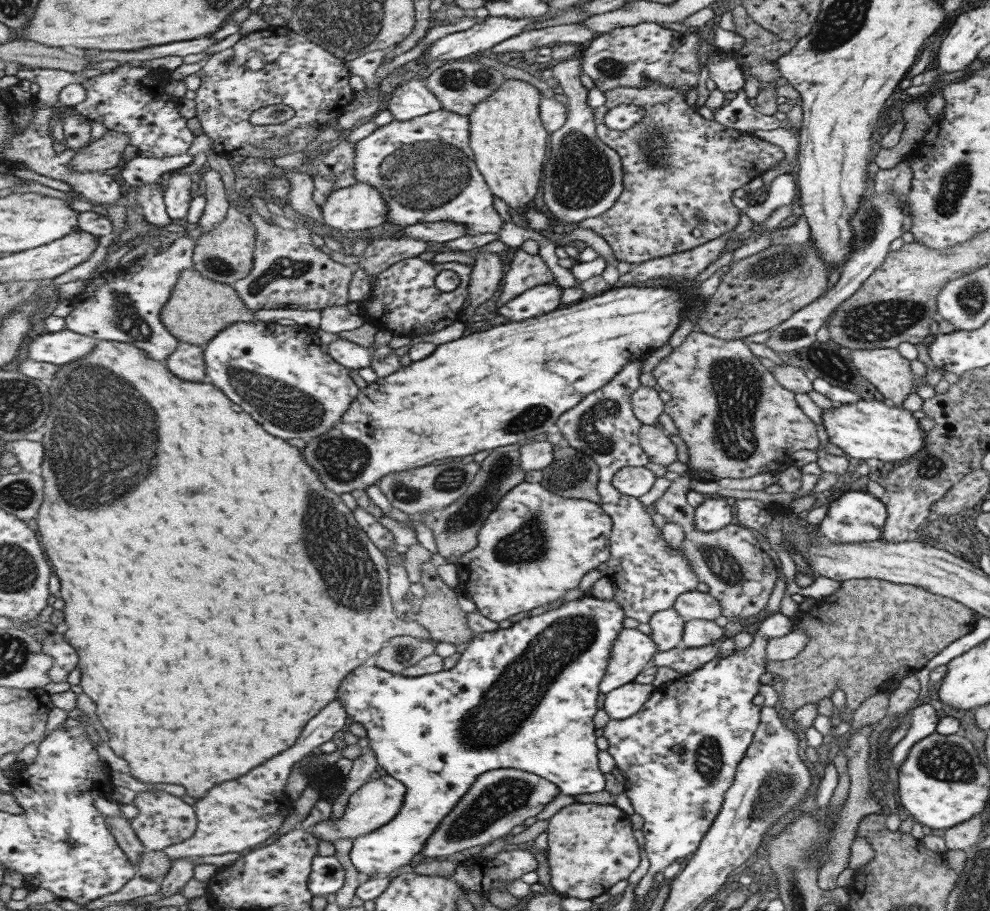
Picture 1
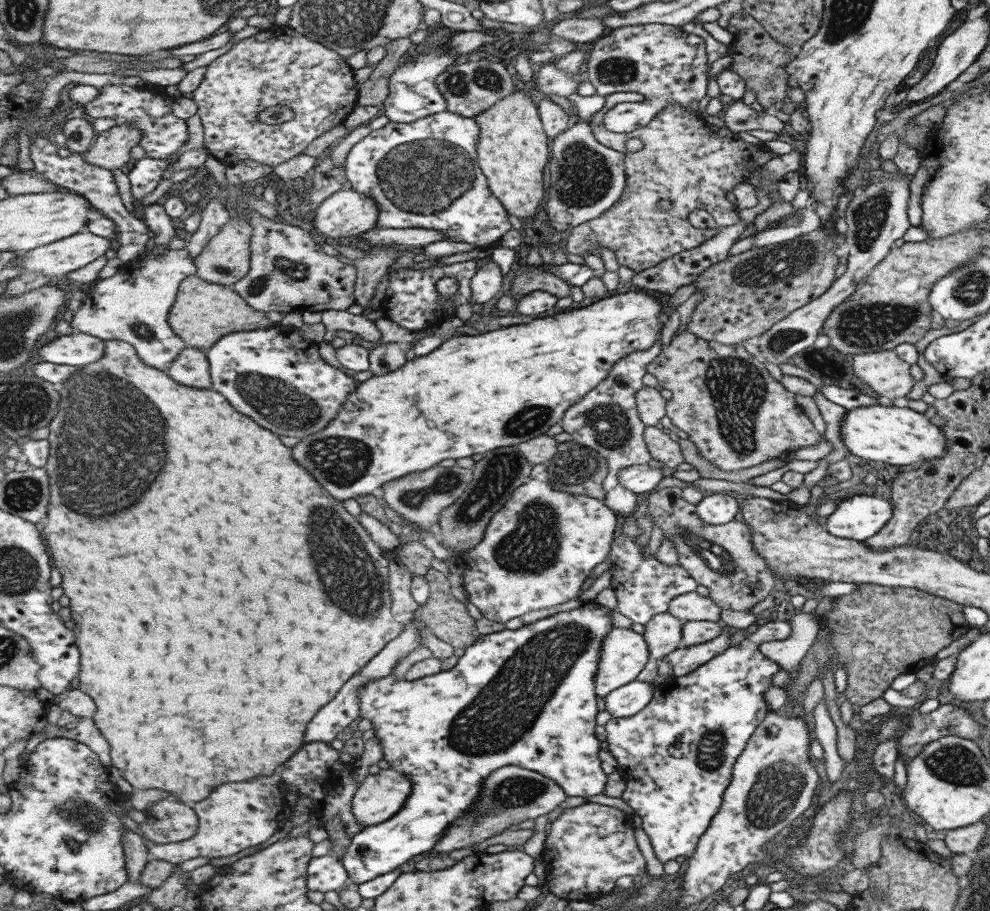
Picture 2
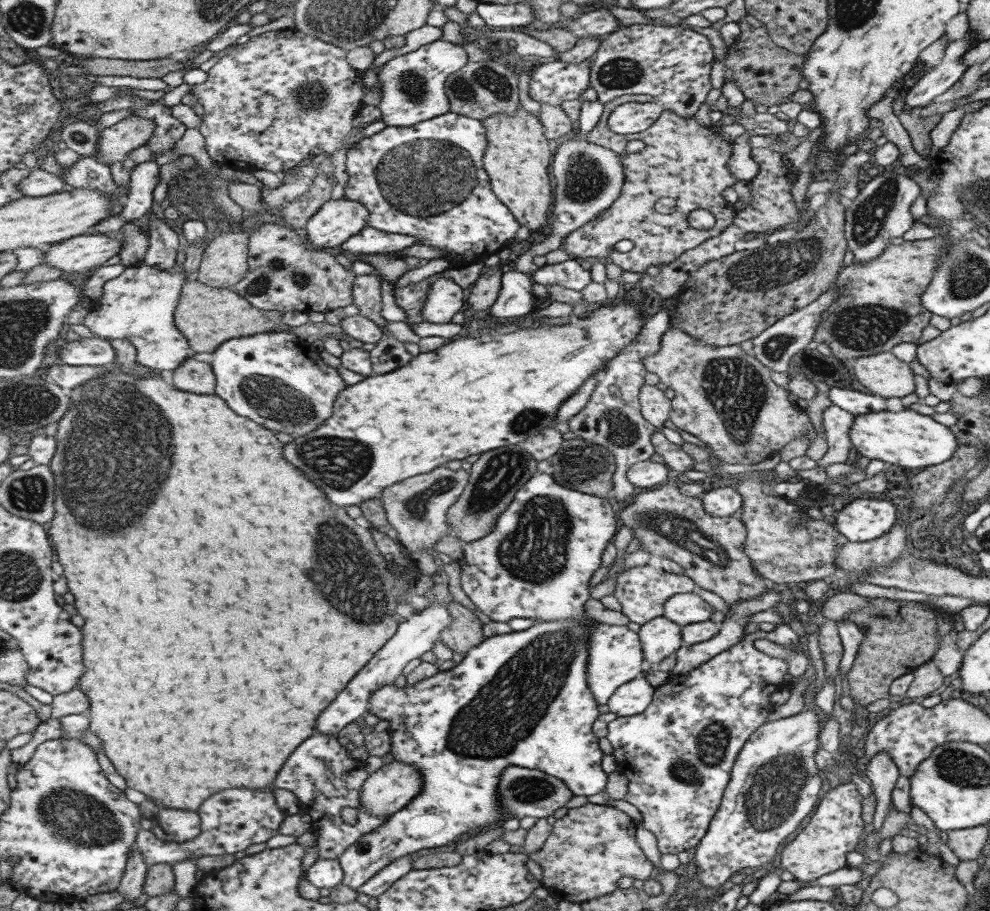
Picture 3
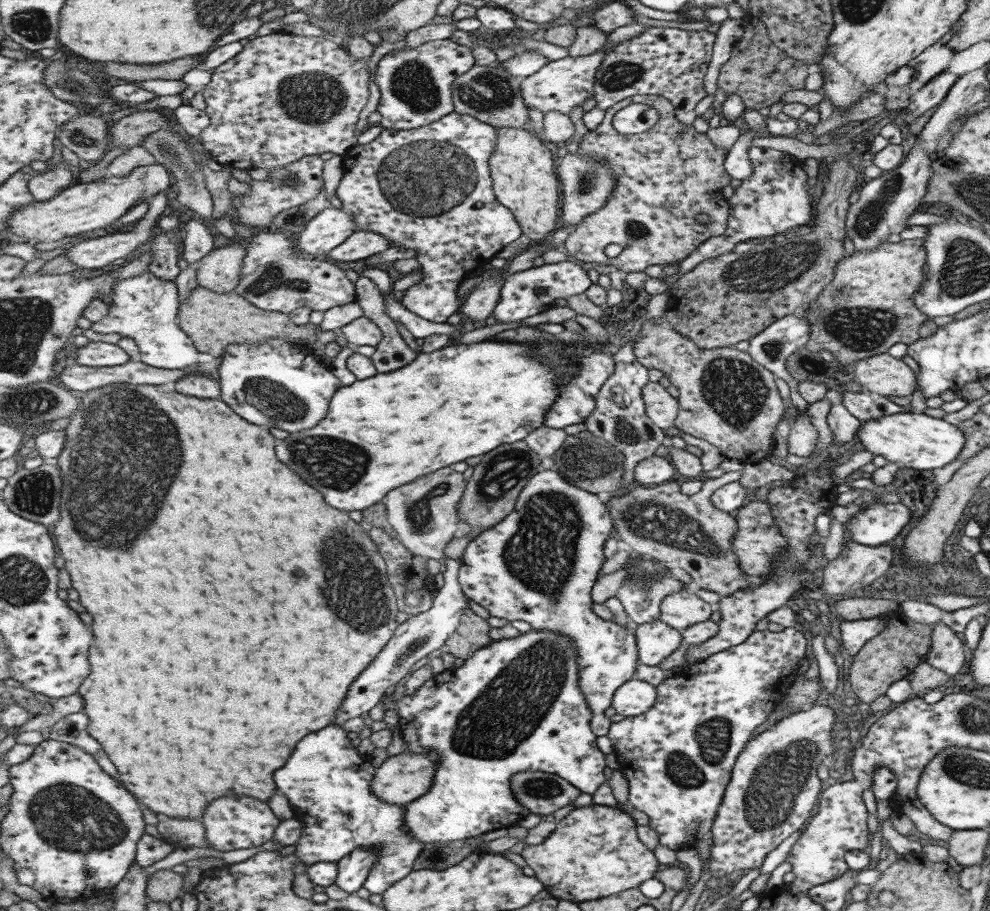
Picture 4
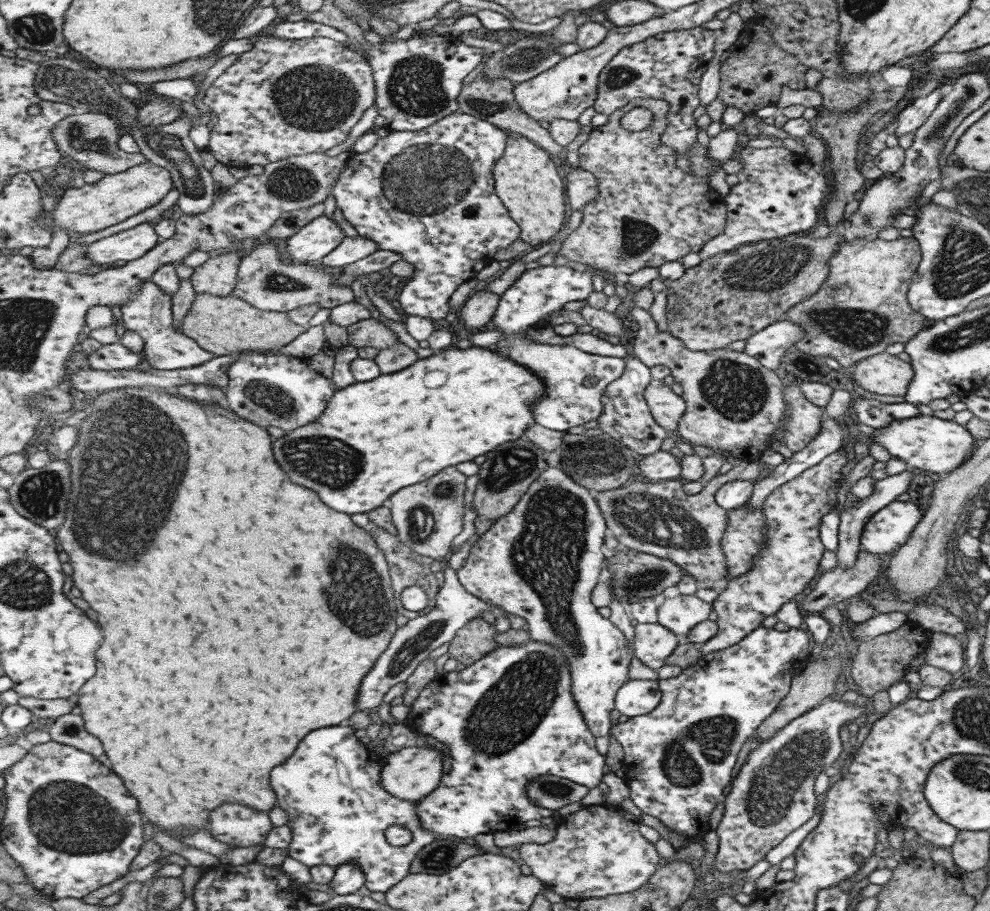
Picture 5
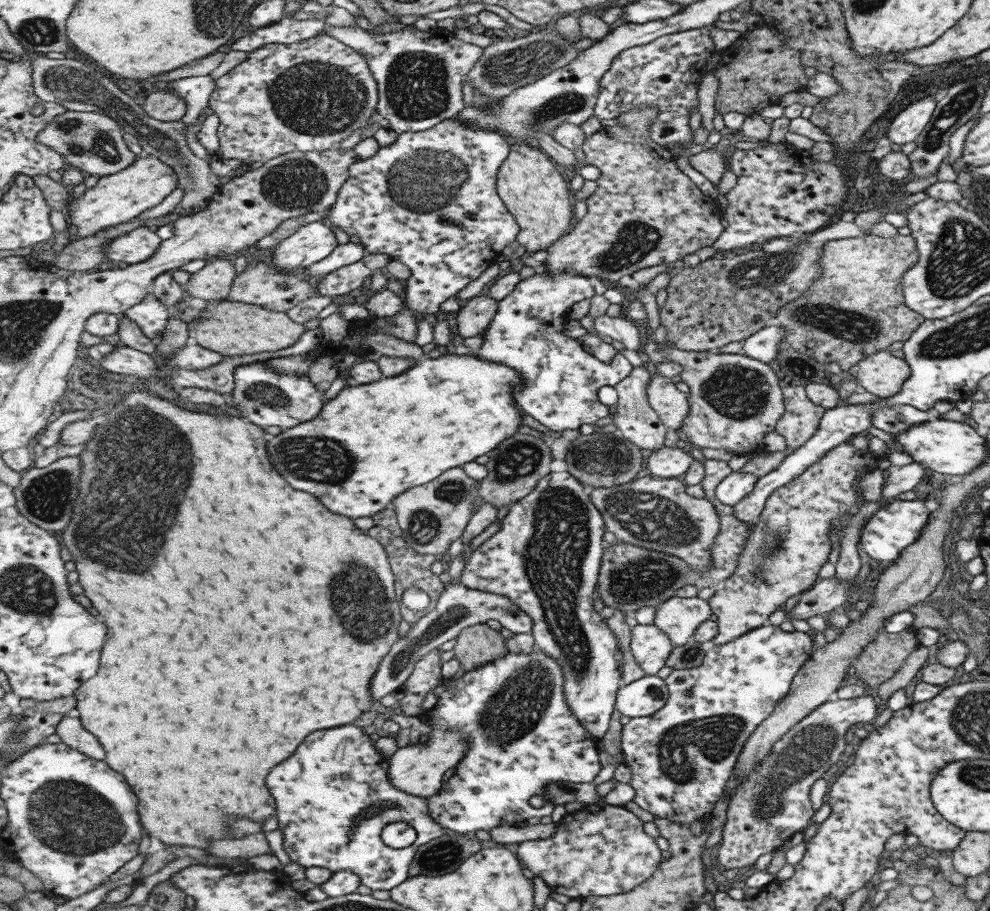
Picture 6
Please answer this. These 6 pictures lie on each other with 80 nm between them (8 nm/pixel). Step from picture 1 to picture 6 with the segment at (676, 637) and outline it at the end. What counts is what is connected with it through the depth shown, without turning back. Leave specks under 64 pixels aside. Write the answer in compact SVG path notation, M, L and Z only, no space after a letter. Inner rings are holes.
M637 624L631 628L630 633L629 648L635 662L645 675L655 675L657 670L664 666L665 659L673 649L670 638L653 624Z

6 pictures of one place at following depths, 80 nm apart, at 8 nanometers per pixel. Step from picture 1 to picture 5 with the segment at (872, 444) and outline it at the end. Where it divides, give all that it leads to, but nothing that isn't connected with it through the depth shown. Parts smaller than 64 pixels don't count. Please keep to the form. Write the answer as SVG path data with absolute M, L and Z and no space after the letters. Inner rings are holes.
M917 415L911 418L891 421L887 426L873 429L870 435L871 442L885 448L891 457L902 460L909 468L921 468L933 472L941 477L949 474L954 468L962 464L971 452L974 440L963 425L952 420L942 420L936 417Z

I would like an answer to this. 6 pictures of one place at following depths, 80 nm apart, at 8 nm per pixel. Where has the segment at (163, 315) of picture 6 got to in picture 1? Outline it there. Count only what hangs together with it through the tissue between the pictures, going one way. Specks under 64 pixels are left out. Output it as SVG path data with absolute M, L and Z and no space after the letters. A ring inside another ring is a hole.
M180 235L169 247L157 247L147 252L134 265L106 270L93 278L86 289L73 298L72 311L64 318L66 328L100 341L126 342L138 346L157 362L167 364L181 341L171 334L162 321L162 310L169 304L181 274L194 268L195 247L195 239Z

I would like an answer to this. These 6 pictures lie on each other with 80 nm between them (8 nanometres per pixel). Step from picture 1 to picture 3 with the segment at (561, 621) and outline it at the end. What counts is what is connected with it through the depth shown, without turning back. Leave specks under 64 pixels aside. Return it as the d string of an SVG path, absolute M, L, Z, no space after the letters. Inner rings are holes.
M536 622L533 628L525 631L514 631L510 634L499 634L486 638L481 645L471 649L452 669L440 672L435 676L426 678L416 685L405 687L387 685L382 686L375 696L371 698L371 714L379 719L388 720L389 726L386 731L392 736L392 756L399 762L410 762L422 770L425 785L422 793L419 793L405 809L396 812L389 821L377 832L367 833L362 842L355 842L342 854L340 863L345 871L345 878L342 884L347 885L355 891L361 890L362 886L377 876L380 870L387 868L398 858L425 850L425 848L435 848L441 846L450 846L451 843L459 841L465 833L473 829L480 829L488 824L494 823L503 817L506 817L506 810L502 808L499 796L499 781L502 772L508 766L520 766L523 768L537 769L552 774L561 780L564 780L575 796L593 796L606 790L608 785L608 774L603 770L603 757L605 754L599 748L599 737L595 734L594 724L599 721L598 703L595 702L594 694L590 689L590 646L589 631L591 628L587 624L577 622Z

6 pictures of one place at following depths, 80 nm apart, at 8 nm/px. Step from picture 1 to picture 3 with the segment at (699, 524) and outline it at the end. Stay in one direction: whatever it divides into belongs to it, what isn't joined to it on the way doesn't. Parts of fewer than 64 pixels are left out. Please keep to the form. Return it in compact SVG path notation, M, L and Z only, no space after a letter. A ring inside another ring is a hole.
M731 487L708 488L702 494L702 509L711 516L721 518L733 516L740 510L741 505L741 496Z

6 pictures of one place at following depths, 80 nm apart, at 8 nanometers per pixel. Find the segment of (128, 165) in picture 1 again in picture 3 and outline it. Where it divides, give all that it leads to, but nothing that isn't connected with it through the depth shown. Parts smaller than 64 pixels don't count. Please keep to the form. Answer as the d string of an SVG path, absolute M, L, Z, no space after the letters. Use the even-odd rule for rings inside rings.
M157 161L135 166L130 180L130 193L122 209L121 217L99 222L96 231L101 233L121 231L127 222L145 217L155 204L154 190L160 183L161 167Z

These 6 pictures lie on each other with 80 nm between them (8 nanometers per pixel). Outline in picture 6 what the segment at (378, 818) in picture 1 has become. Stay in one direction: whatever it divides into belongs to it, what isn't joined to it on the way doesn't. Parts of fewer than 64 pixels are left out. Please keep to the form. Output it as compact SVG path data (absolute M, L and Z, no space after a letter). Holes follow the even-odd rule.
M433 728L432 737L428 741L418 745L399 746L394 752L390 758L390 781L399 790L413 796L429 798L439 795L444 785L443 772L456 768L466 755L468 744L468 736L462 732Z

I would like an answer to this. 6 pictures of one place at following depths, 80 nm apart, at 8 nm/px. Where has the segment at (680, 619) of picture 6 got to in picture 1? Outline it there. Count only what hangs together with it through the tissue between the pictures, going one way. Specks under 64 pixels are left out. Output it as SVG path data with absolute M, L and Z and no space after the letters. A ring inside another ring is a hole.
M696 590L681 594L671 608L676 610L685 621L691 619L713 621L721 615L719 602L715 598L711 598L708 593L697 592Z

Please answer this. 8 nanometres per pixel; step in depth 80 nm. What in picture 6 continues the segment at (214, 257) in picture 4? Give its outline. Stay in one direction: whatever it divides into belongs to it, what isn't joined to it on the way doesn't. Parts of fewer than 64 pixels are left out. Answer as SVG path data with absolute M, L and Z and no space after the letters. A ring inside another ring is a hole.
M217 257L209 260L199 272L191 274L185 289L194 298L206 301L224 301L228 299L236 279L235 262L229 257Z

